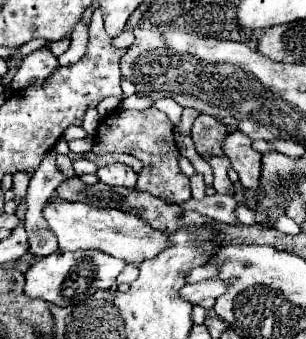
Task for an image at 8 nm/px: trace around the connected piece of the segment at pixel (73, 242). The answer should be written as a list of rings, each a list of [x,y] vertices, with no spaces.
[[[50,201],[44,209],[44,217],[54,235],[58,237],[60,251],[78,251],[78,249],[104,251],[112,257],[118,257],[138,267],[144,259],[152,259],[158,255],[158,251],[164,251],[164,247],[168,247],[166,233],[148,227],[148,223],[138,219],[134,213],[124,213],[118,209],[100,209],[90,207],[88,203]]]

